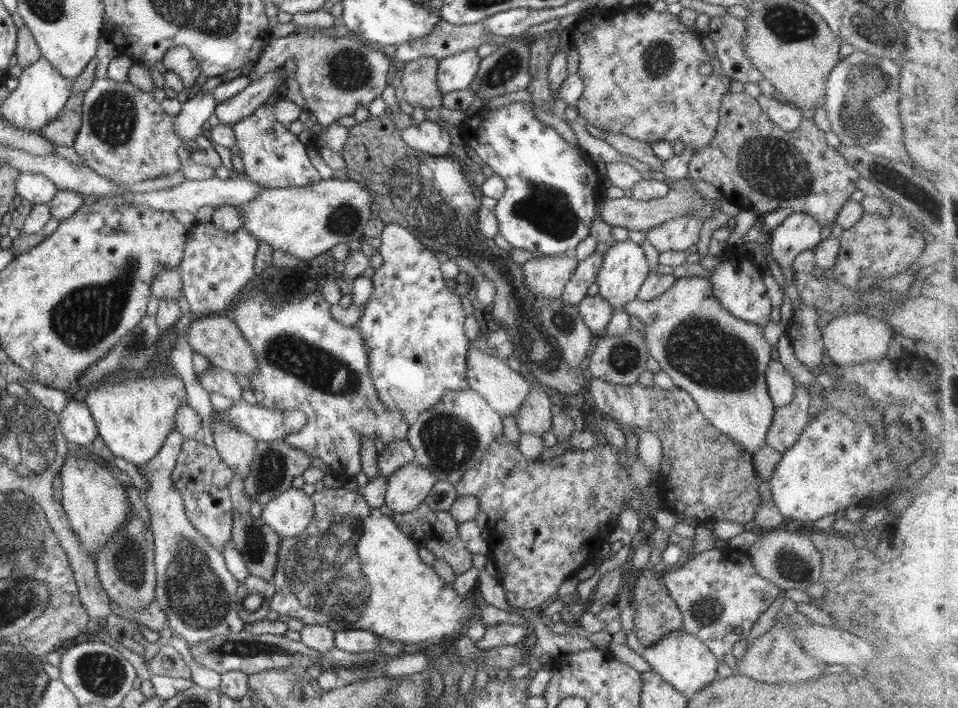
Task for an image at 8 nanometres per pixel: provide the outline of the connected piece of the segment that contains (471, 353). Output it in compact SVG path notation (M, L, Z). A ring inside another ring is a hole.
M475 347L468 349L468 385L480 394L502 417L515 416L528 394L534 390L533 380L525 373L517 373L500 357L484 354Z

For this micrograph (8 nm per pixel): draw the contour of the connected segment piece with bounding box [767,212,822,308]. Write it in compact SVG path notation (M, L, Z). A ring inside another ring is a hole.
M800 212L790 214L777 228L767 231L772 256L782 268L787 282L786 293L792 300L793 308L803 300L794 281L798 275L792 270L792 263L800 252L812 250L822 241L821 230L821 226L813 216Z

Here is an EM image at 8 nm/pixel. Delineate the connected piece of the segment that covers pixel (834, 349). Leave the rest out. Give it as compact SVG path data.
M847 312L847 314L835 317L822 333L825 350L836 366L854 366L854 364L866 364L886 357L888 344L894 338L894 331L883 320L868 318L863 312Z

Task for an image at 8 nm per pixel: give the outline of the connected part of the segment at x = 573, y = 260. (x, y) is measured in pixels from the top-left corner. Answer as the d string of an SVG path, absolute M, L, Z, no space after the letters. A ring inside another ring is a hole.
M575 255L533 257L521 265L528 288L536 299L560 298L579 260Z

